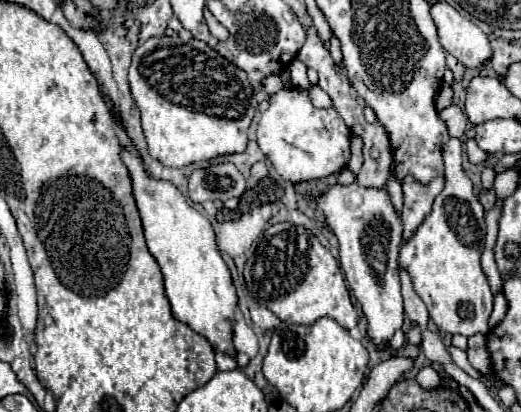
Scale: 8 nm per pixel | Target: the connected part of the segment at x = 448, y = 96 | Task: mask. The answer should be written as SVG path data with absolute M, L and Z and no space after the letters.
M442 86L440 88L440 92L438 92L438 96L436 96L436 108L438 110L444 110L444 108L448 108L448 106L452 106L452 86Z

